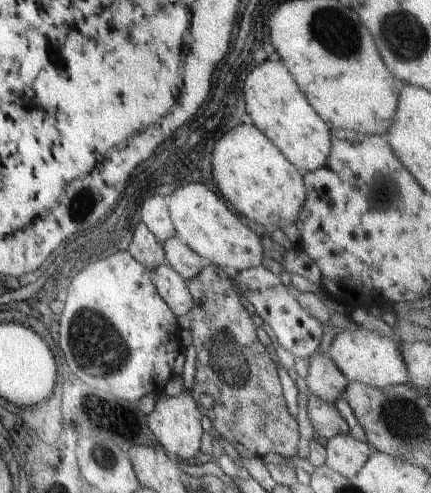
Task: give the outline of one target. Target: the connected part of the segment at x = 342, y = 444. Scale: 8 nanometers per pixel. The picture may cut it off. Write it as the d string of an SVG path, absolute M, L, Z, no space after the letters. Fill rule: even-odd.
M335 435L325 444L324 465L344 477L352 477L365 464L373 448L347 435Z

